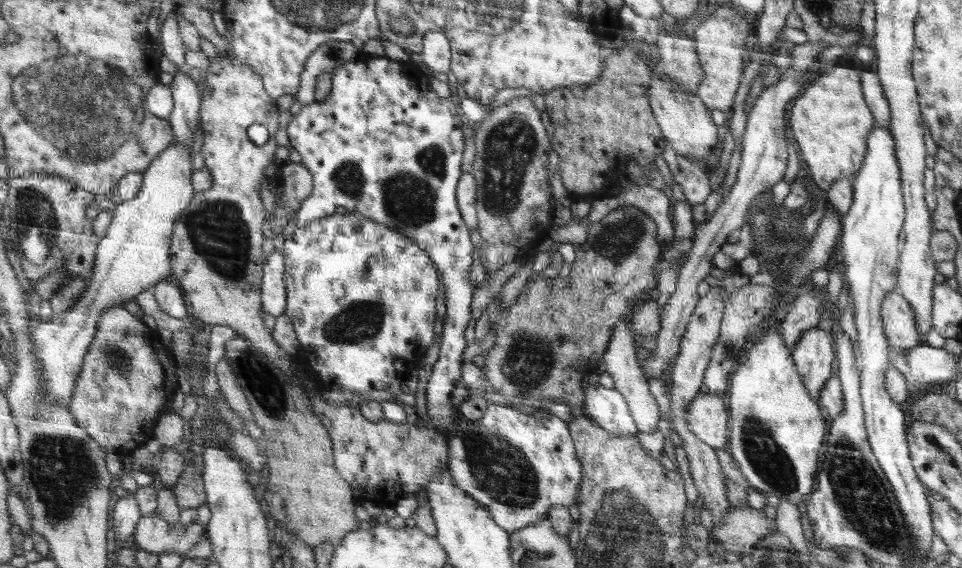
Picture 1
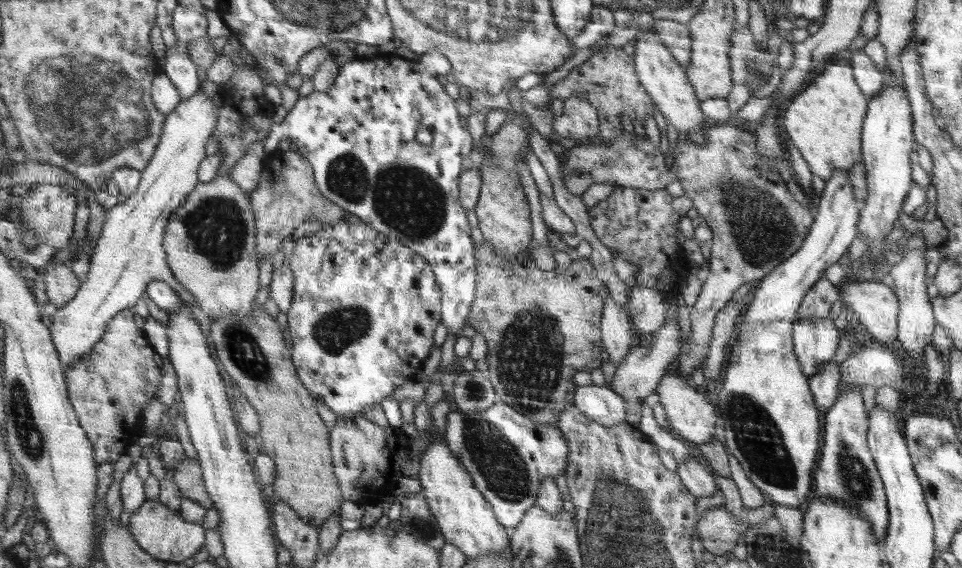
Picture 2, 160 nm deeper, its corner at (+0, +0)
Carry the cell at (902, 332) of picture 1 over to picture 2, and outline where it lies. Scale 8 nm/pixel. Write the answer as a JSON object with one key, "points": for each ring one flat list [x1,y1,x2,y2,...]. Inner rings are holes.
{"points":[[848,282,839,285,840,300,843,305,854,311,855,322,859,322,872,341,895,345,899,335,900,298,886,282]]}

